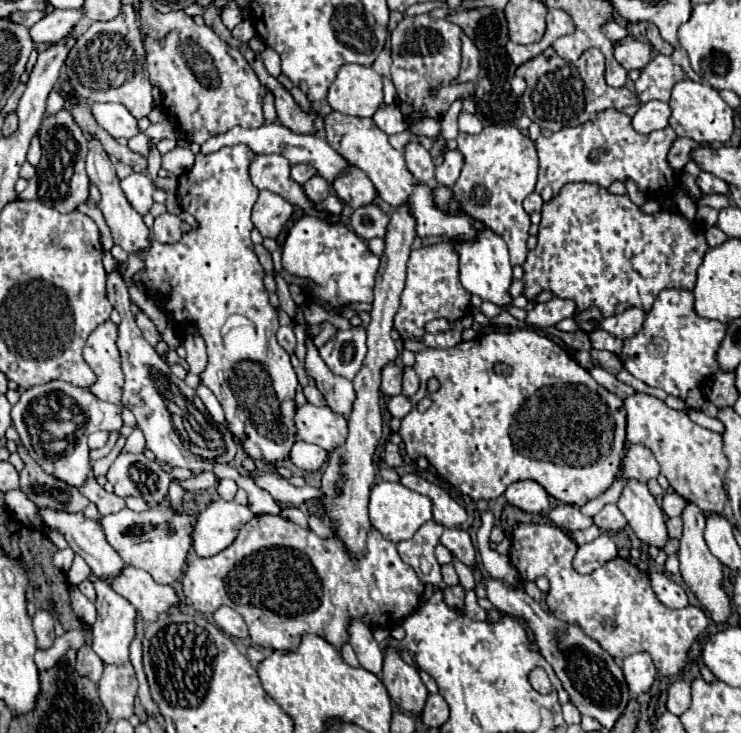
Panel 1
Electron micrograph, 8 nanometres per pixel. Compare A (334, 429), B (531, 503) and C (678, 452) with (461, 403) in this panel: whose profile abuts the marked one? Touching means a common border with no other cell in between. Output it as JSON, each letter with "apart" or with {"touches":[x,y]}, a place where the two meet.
{"A":"apart","B":{"touches":[530,479]},"C":{"touches":[625,426]}}

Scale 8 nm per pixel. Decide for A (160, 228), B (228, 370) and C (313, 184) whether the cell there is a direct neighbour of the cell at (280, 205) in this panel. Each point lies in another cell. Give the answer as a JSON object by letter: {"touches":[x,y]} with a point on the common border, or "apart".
{"A":"apart","B":{"touches":[252,208]},"C":"apart"}

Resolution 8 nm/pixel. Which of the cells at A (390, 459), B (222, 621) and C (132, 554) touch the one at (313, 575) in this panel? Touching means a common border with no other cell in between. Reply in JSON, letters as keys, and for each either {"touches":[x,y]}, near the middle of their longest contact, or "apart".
{"A":"apart","B":{"touches":[232,609]},"C":{"touches":[185,567]}}

